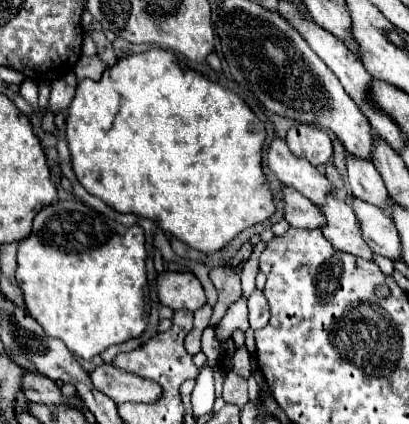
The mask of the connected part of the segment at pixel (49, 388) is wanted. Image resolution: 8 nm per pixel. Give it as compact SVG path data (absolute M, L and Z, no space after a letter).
M24 371L22 375L22 393L26 395L28 401L36 401L36 403L44 403L44 405L58 405L58 403L66 403L66 405L76 405L78 407L78 399L64 399L60 395L58 385L46 377L40 375L36 371Z

